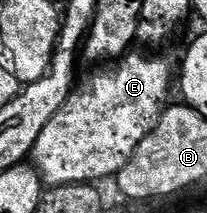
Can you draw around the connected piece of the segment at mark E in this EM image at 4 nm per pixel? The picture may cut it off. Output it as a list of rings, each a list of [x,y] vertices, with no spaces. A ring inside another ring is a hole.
[[[129,51],[111,66],[93,71],[96,73],[73,91],[62,110],[50,118],[46,130],[38,134],[38,142],[32,147],[30,160],[45,185],[87,184],[100,182],[96,180],[104,180],[107,176],[115,177],[126,166],[126,162],[130,162],[134,150],[138,150],[140,143],[156,129],[169,103],[168,87],[171,84],[173,87],[174,72],[168,69],[166,61],[155,60],[136,51]]]

